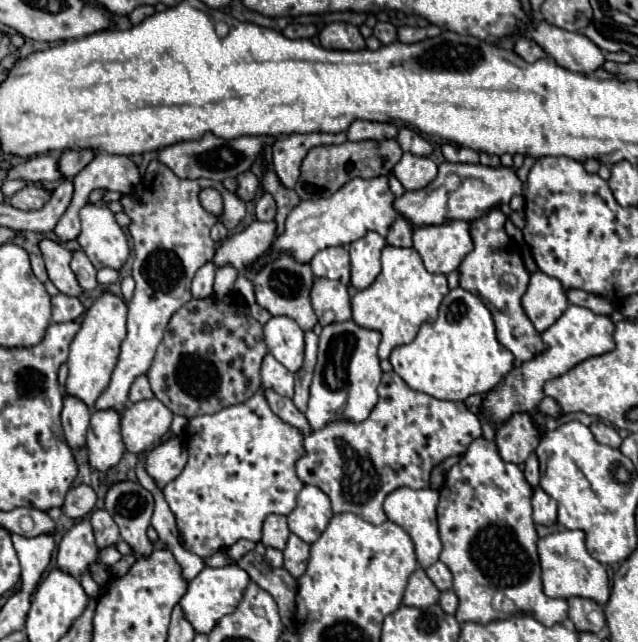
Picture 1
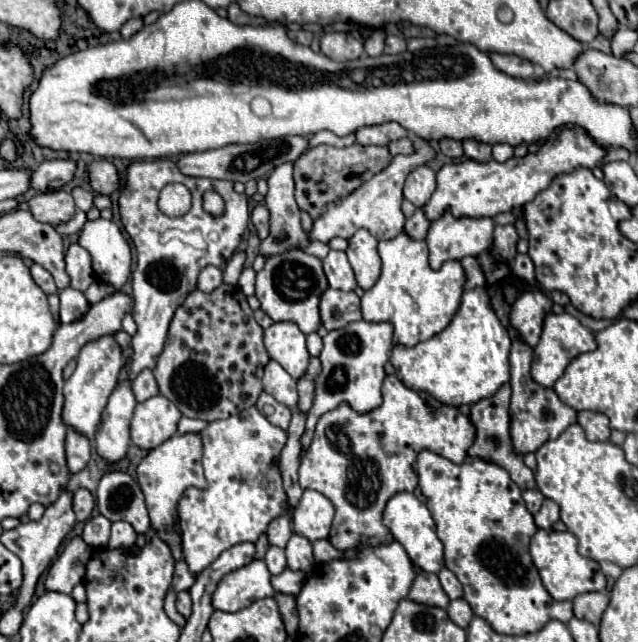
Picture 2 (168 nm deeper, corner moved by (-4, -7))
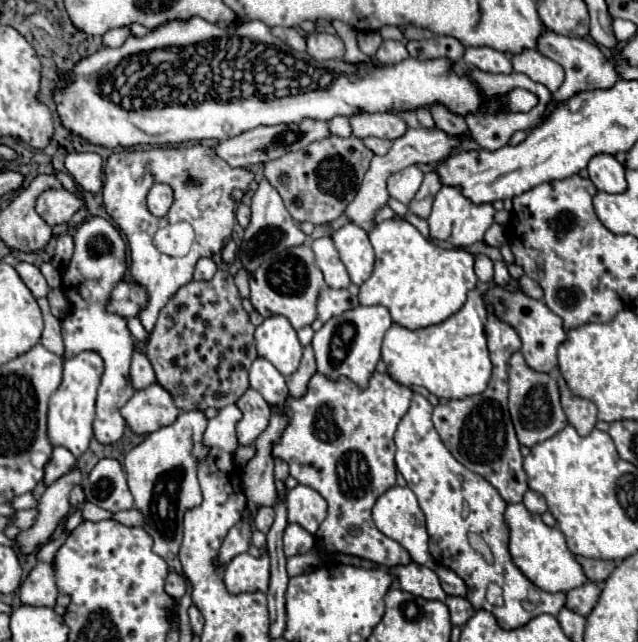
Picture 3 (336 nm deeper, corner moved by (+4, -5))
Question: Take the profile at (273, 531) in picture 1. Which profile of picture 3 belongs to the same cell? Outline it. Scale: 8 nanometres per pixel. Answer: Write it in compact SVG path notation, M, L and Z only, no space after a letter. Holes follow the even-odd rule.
M260 507L256 511L256 517L254 517L254 527L262 533L268 533L272 521L274 521L274 509L272 507Z

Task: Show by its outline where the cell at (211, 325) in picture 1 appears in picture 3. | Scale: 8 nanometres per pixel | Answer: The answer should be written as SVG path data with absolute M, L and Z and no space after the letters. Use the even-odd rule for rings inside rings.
M218 269L216 275L210 281L190 281L172 299L160 309L156 327L150 333L146 355L156 371L156 381L168 389L182 411L192 409L208 409L216 407L222 409L226 405L232 405L244 395L248 389L248 369L256 355L254 345L254 325L250 323L248 313L242 309L242 297L238 293L238 287L234 283L234 277Z

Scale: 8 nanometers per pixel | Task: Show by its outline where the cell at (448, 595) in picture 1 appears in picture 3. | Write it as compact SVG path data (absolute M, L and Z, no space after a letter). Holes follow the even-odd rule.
M450 595L450 597L446 597L444 603L450 609L454 625L464 625L476 613L474 607L472 607L472 603L466 597L454 597L454 595Z

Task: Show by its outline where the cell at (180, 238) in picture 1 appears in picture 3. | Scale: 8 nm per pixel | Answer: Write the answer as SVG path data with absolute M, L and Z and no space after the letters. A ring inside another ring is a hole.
M176 145L176 147L152 147L152 149L134 149L112 153L104 167L104 207L114 223L124 231L130 245L132 257L132 277L136 283L148 289L148 305L140 313L140 321L146 331L152 331L158 311L166 305L166 301L178 291L178 287L186 285L192 279L194 265L200 257L216 255L224 247L224 239L228 241L234 227L234 205L232 199L234 189L248 191L248 185L254 181L254 173L246 167L230 167L216 155L214 147L208 145ZM154 183L166 183L172 187L174 203L164 217L154 217L148 211L146 195ZM170 221L186 221L194 227L196 239L192 249L184 257L164 255L154 245L154 233Z

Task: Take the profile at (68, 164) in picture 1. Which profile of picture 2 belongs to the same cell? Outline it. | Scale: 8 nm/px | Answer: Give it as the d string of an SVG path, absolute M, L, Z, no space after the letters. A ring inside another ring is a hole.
M54 159L44 161L34 173L32 173L32 187L36 191L56 191L62 189L66 183L74 179L76 173L76 161L72 159Z

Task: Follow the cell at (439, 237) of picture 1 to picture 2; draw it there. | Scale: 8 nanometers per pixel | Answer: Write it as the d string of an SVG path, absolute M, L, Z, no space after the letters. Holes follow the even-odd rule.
M444 213L440 219L430 223L430 231L426 235L428 251L430 251L430 267L440 269L446 261L462 261L464 257L472 255L478 257L482 251L486 251L492 245L492 231L494 221L492 219L456 219L452 213Z

